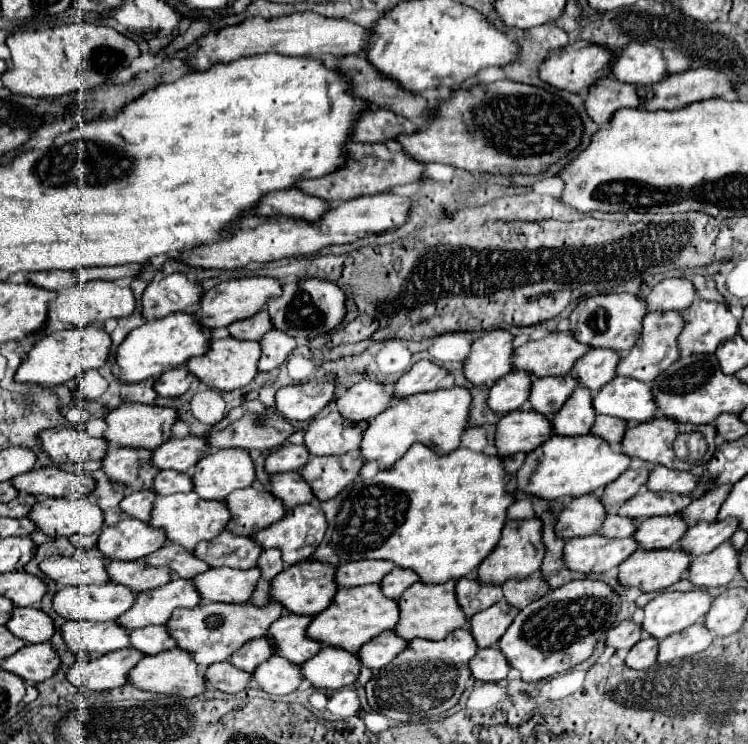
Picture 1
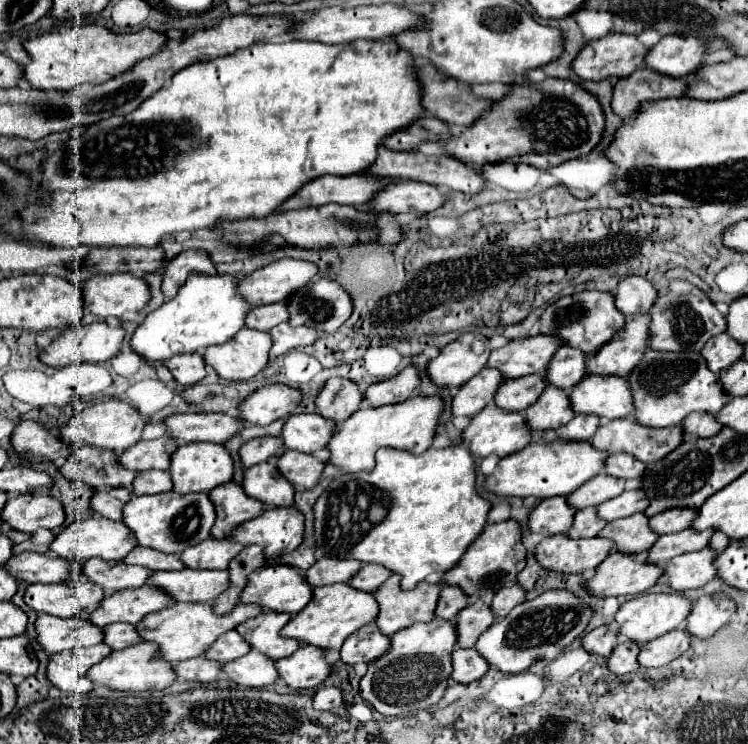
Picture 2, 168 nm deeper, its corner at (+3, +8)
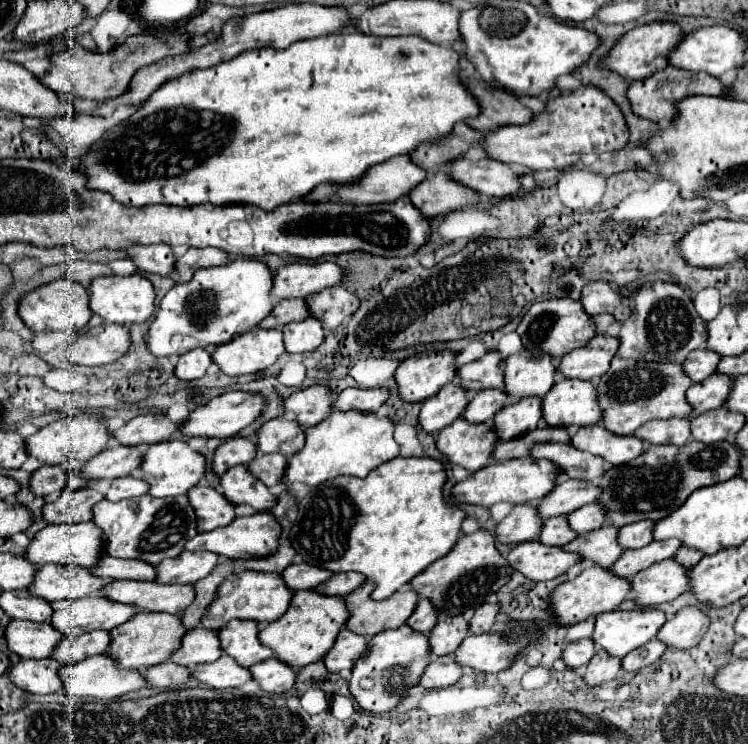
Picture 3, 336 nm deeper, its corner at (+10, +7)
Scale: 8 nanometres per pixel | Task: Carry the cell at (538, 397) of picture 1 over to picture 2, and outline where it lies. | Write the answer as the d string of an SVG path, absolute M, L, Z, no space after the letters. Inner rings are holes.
M526 375L518 379L508 379L504 381L504 385L500 385L494 403L504 411L524 413L530 405L534 405L540 399L546 385L548 381L544 375Z

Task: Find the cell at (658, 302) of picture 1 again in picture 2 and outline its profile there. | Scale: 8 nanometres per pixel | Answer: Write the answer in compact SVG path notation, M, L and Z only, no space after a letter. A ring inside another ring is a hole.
M624 277L618 283L618 291L614 295L616 307L624 315L638 315L638 313L648 313L652 305L658 299L658 289L648 281L646 277Z

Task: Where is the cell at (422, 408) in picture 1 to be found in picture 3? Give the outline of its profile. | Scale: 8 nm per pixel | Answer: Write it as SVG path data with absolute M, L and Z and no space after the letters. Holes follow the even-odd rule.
M335 410L325 420L321 420L317 426L305 432L307 436L305 446L297 454L293 454L293 458L287 462L287 468L281 480L283 486L287 490L291 490L291 484L295 482L317 486L325 480L331 480L343 474L365 478L373 468L397 456L399 446L393 440L393 428L395 426L387 416L377 418L375 414L361 414L355 410L353 412Z

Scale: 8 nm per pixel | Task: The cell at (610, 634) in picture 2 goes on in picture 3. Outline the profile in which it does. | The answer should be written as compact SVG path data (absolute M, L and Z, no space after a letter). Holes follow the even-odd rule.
M589 638L577 640L577 642L567 644L567 648L561 654L561 660L565 662L567 668L579 668L579 666L585 666L593 658L593 652L595 652L595 646Z

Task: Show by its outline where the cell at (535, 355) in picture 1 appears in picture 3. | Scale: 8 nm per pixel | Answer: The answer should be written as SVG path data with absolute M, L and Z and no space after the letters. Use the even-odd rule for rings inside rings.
M487 352L483 358L459 366L459 384L469 392L479 392L487 388L501 390L501 354Z

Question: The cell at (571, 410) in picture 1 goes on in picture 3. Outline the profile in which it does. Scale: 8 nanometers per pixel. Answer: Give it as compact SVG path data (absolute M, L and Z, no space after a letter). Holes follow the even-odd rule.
M521 398L503 406L493 418L493 430L499 440L511 440L537 428L541 420L541 398Z

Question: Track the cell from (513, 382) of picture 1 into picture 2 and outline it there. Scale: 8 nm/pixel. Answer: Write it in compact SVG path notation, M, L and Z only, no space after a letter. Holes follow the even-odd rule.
M486 367L476 377L472 377L468 383L460 387L460 391L454 395L452 401L452 413L454 417L474 417L480 413L488 403L494 401L496 391L504 383L504 375L498 369Z

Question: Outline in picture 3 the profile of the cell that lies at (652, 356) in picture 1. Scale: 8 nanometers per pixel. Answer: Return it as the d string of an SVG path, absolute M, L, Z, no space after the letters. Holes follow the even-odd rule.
M595 336L587 346L577 348L565 354L557 366L559 376L589 380L595 382L605 370L609 370L609 362L617 352L617 340L611 336Z

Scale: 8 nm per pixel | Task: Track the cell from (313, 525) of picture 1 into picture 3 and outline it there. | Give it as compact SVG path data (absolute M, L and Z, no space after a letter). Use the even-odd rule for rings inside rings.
M255 512L253 516L243 516L235 518L231 524L215 528L211 532L201 532L193 540L185 544L185 550L197 552L197 550L207 550L231 560L249 560L249 558L265 558L275 554L277 550L277 540L281 534L281 526L269 512Z

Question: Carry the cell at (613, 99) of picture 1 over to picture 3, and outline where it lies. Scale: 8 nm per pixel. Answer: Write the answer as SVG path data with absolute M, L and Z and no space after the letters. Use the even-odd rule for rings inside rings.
M667 66L665 70L645 78L645 80L637 80L629 86L629 100L633 106L633 112L641 118L649 118L661 126L669 126L675 116L677 116L677 104L689 96L695 94L711 94L711 96L721 96L727 94L729 86L723 84L719 78L713 78L705 72L689 72L689 70L681 70L675 66Z

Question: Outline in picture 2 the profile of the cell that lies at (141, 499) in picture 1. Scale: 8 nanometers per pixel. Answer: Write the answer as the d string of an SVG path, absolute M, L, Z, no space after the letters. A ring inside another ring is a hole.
M110 487L110 489L98 489L98 493L92 497L92 509L112 521L122 519L122 509L130 501L130 489L126 487Z

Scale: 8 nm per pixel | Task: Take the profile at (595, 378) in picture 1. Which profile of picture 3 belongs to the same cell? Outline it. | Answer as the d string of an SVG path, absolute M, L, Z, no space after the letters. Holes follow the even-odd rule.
M519 352L503 360L503 390L513 398L543 398L555 384L555 364L549 354Z

